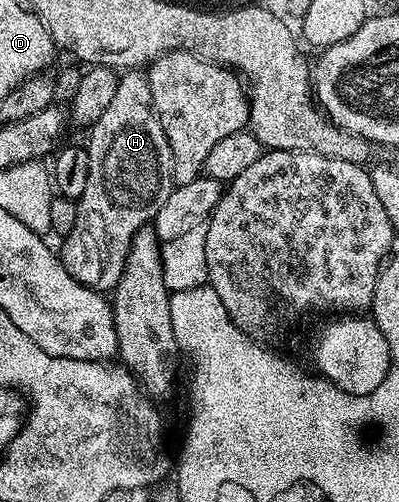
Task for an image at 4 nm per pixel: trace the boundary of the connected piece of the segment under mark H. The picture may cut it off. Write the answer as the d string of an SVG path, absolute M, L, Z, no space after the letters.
M126 70L118 77L116 94L104 114L89 129L90 165L88 166L88 186L77 200L78 213L76 226L61 241L60 255L62 263L70 270L72 278L84 286L103 294L109 293L120 282L128 258L132 238L147 227L158 215L176 187L174 182L174 155L168 146L164 130L154 115L150 101L150 87L145 75L138 70Z

